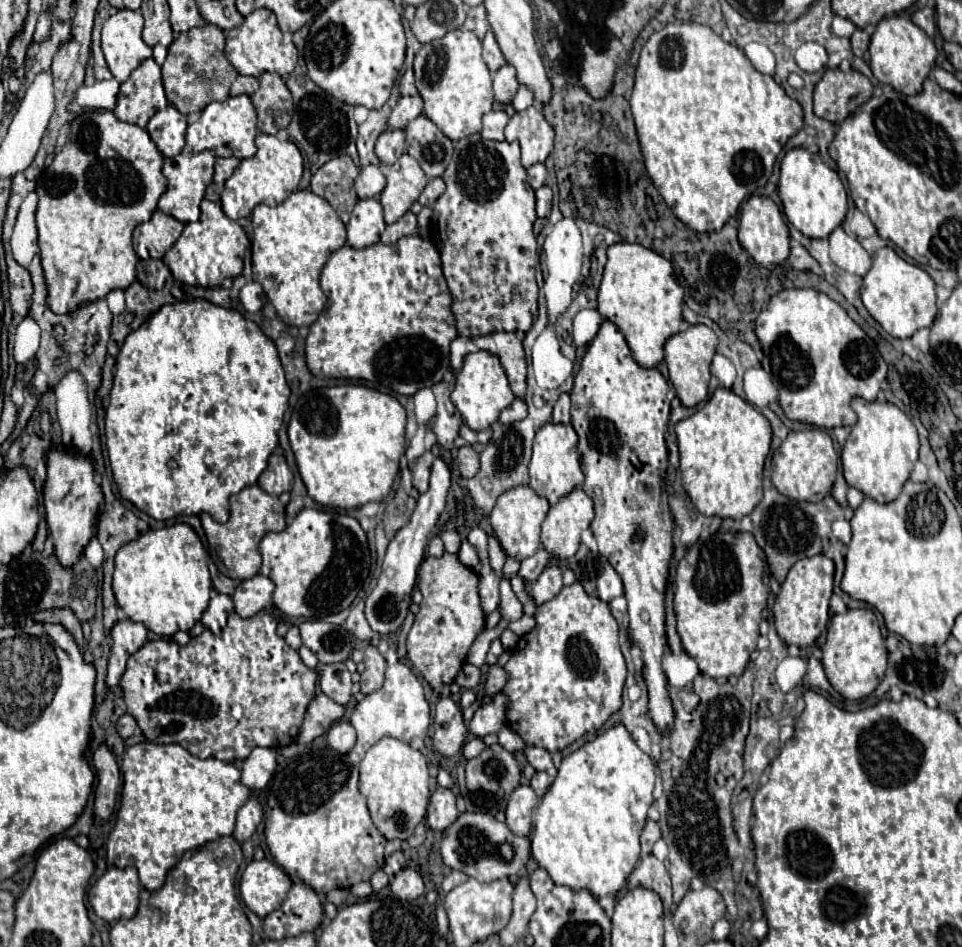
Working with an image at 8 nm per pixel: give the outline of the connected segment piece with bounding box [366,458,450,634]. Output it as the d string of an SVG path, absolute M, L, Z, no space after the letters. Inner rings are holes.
M436 458L434 464L432 464L430 488L424 494L420 494L416 510L414 510L408 526L398 530L396 536L390 540L378 584L372 590L372 594L366 598L366 620L368 620L368 624L374 632L392 634L402 626L402 622L406 618L406 612L408 612L408 606L412 602L410 594L412 594L412 588L414 588L414 582L416 582L416 570L418 570L420 562L424 560L424 550L426 550L426 544L428 544L428 536L430 536L432 528L436 526L436 520L438 520L440 512L446 506L448 490L450 490L450 466L444 458Z

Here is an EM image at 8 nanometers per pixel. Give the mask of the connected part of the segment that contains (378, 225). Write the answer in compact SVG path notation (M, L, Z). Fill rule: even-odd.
M378 198L358 200L350 222L346 224L347 244L354 248L366 248L380 242L380 234L384 232L386 222L382 218L382 205Z

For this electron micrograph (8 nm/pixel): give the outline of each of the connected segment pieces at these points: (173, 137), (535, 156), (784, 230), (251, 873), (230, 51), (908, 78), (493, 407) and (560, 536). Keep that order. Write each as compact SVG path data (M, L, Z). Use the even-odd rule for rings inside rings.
M168 104L150 118L146 130L164 156L176 156L186 146L186 126L186 116Z
M530 106L510 118L506 126L506 140L512 142L516 138L522 148L524 168L548 158L554 144L554 126L546 120L540 106Z
M750 196L746 202L742 202L738 240L742 248L756 260L756 264L764 268L776 268L788 258L790 252L788 226L780 214L780 208L768 196Z
M252 860L240 878L240 896L244 904L264 918L280 908L292 882L288 874L270 860Z
M262 8L262 10L254 10L244 18L240 26L226 32L226 58L238 74L258 78L264 72L276 72L282 78L286 78L286 74L290 74L296 66L298 54L290 36L280 32L276 24L276 16L270 10Z
M904 16L882 18L870 40L872 74L878 78L878 82L890 84L894 90L908 96L922 92L922 84L936 62L936 54L938 54L936 46L926 36L926 32L918 28L910 18L904 18Z
M480 350L480 352L468 354L464 358L464 366L456 372L456 380L454 380L454 388L452 388L452 402L456 404L464 422L472 430L490 428L498 420L500 412L512 404L512 400L514 400L514 394L508 386L506 372L496 354Z
M574 488L550 506L542 522L542 546L560 560L574 556L580 544L580 532L590 526L592 518L592 498L582 488Z

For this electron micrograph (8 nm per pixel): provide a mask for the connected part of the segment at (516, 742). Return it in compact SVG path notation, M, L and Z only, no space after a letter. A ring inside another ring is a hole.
M508 726L498 732L498 740L500 740L500 744L502 744L506 750L510 750L510 752L516 752L516 750L522 750L522 748L524 748L524 740L522 740L514 730L510 730Z

